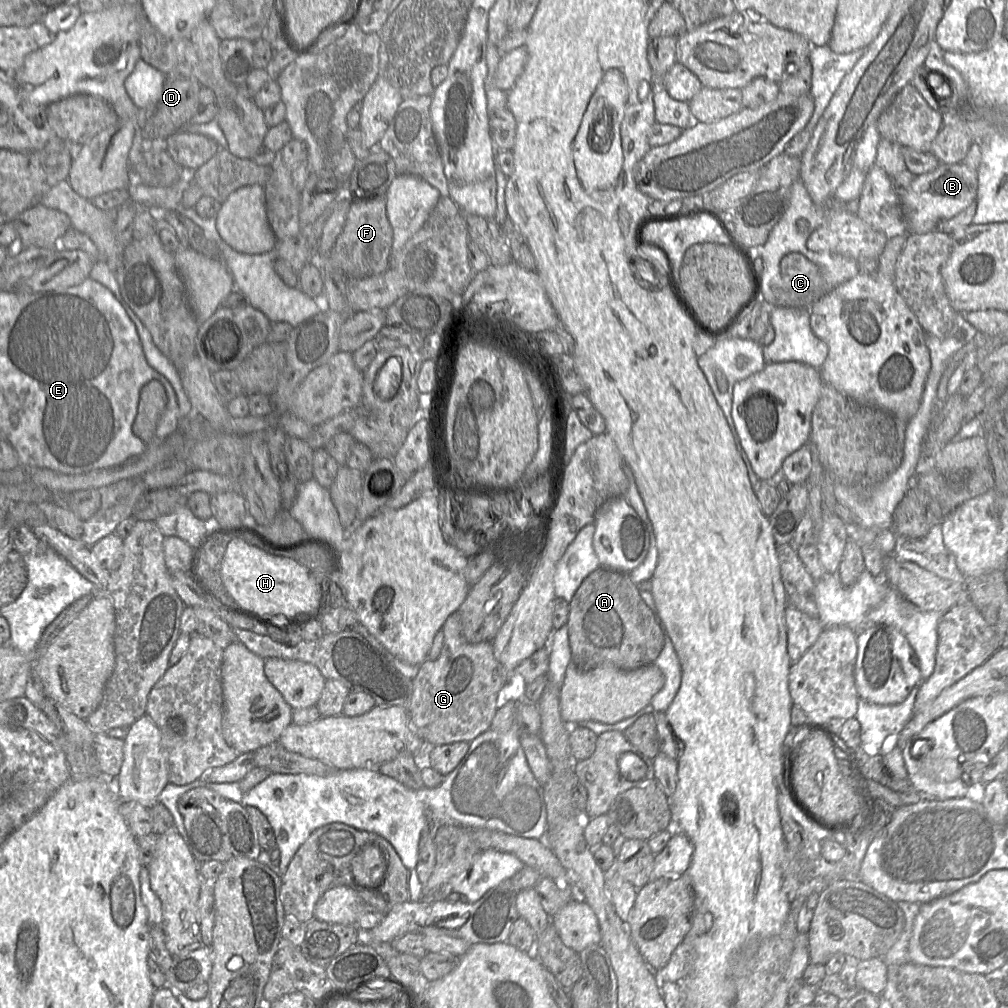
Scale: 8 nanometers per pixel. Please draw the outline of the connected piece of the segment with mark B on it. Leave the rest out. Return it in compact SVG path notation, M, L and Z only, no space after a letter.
M963 162L943 164L932 172L915 176L906 194L900 197L909 234L925 234L937 229L941 220L959 214L977 198L978 169Z

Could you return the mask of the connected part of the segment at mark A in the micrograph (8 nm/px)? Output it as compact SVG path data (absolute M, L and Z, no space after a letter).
M599 567L588 574L569 602L567 620L571 661L580 670L614 666L620 670L649 664L660 654L664 635L628 573Z

